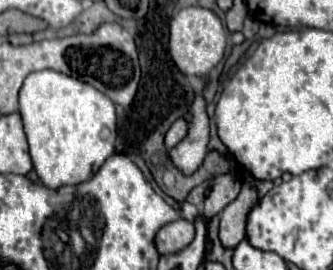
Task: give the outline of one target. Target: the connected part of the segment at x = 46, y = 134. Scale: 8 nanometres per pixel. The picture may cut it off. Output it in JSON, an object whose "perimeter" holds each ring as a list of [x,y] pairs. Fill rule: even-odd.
{"perimeter":[[[56,70],[32,72],[20,88],[20,114],[34,172],[46,188],[56,190],[60,186],[86,182],[106,158],[114,154],[114,102],[86,82],[68,78]]]}

